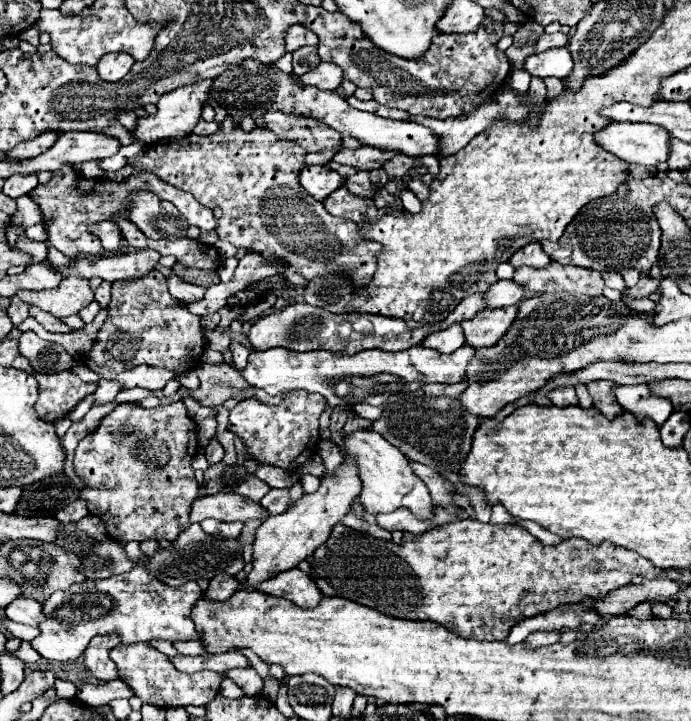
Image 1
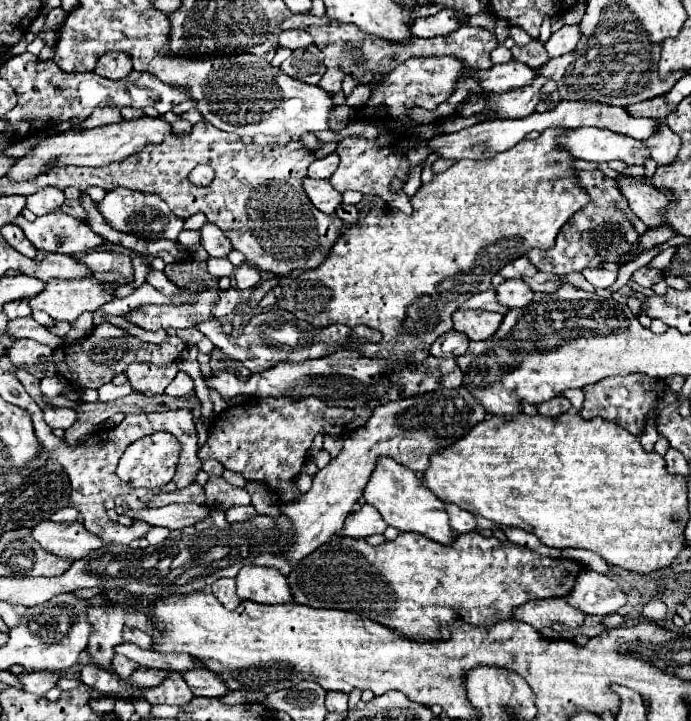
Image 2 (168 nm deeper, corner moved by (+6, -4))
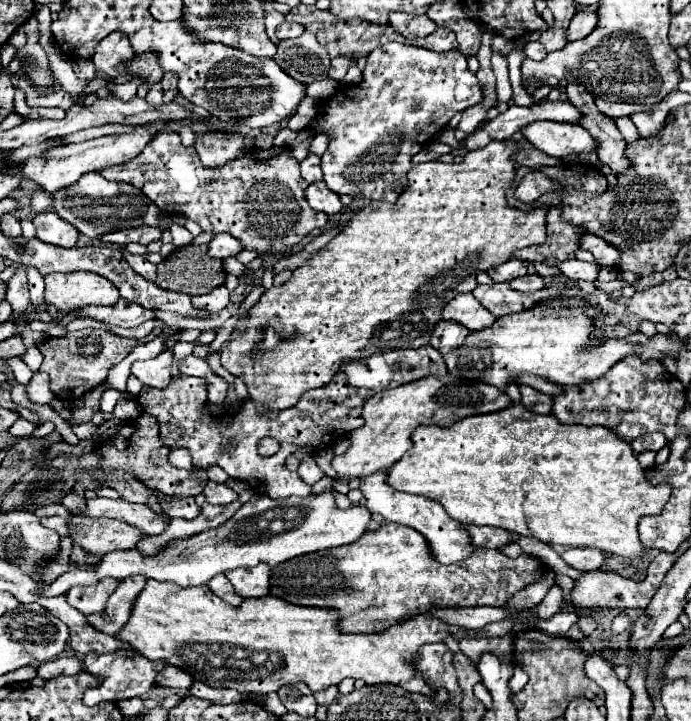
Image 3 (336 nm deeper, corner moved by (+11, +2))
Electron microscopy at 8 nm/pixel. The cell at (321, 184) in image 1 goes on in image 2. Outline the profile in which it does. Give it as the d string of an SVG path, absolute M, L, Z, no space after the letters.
M306 176L302 180L302 186L304 186L304 192L308 194L308 198L312 200L312 204L322 212L332 214L338 208L338 204L342 202L342 194L338 190L334 190L328 180L316 180L316 178Z

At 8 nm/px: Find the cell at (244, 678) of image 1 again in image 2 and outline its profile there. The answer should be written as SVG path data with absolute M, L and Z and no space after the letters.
M196 668L190 672L182 674L186 684L190 684L194 696L206 696L206 698L220 698L228 694L226 682L212 670L206 668Z

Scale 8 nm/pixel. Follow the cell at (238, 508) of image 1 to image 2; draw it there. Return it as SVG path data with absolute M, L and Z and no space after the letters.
M168 504L168 506L162 506L162 508L146 508L146 510L138 510L138 512L128 510L126 514L130 518L144 520L152 526L176 530L176 528L194 526L194 524L206 520L210 516L210 508L198 506L198 504Z

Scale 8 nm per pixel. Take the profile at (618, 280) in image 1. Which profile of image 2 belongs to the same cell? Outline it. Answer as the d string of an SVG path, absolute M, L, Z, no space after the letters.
M598 268L598 270L586 270L582 272L584 278L594 286L594 288L610 288L616 280L616 272L610 272L610 270L604 270L604 268Z

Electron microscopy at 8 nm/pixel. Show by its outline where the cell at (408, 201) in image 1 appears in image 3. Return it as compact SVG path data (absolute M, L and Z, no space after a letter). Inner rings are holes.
M389 42L375 48L367 56L363 80L357 86L341 86L337 88L335 94L321 100L317 104L315 120L311 120L307 126L313 134L329 136L327 152L321 156L323 180L327 188L339 196L349 194L355 198L363 196L369 200L395 202L407 186L407 172L411 170L411 158L417 152L421 152L421 148L427 142L433 142L457 112L463 112L479 104L481 98L483 92L477 82L477 76L469 72L467 58L463 54L457 54L457 50L437 54L419 46L397 42ZM371 168L389 168L389 170L385 174L379 174L377 170L371 172Z

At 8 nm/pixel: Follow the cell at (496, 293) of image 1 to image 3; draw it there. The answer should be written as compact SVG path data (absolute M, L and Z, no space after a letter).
M527 274L525 278L515 278L513 282L509 282L509 286L519 292L535 292L535 290L545 288L545 282L539 274Z

